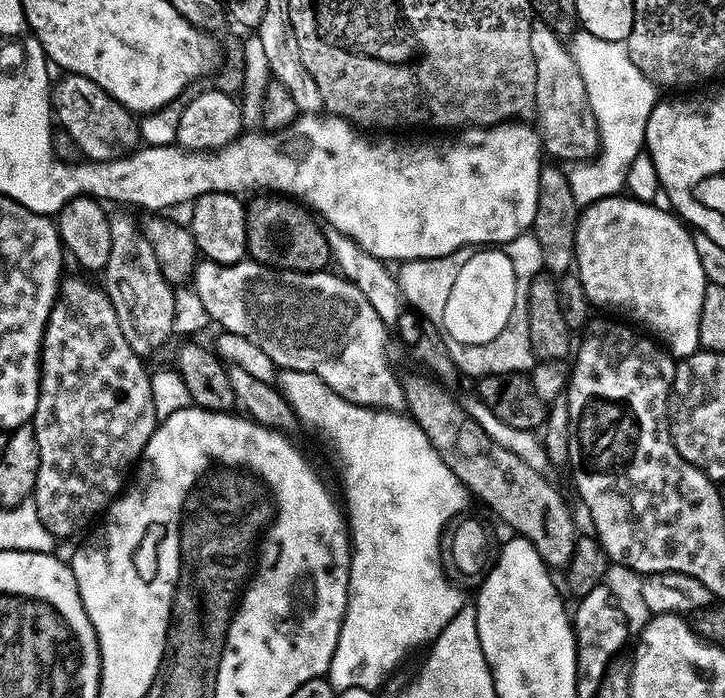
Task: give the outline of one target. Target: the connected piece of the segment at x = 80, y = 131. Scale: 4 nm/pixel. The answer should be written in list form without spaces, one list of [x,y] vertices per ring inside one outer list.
[[[64,74],[61,77],[61,80],[57,84],[55,81],[50,88],[54,120],[59,127],[66,130],[66,134],[70,134],[70,138],[74,138],[74,142],[78,142],[81,153],[89,161],[117,160],[136,151],[142,140],[142,132],[138,127],[137,117],[133,113],[126,111],[114,98],[110,98],[110,94],[106,94],[106,90],[102,90],[94,82],[90,82],[90,78],[75,74]]]

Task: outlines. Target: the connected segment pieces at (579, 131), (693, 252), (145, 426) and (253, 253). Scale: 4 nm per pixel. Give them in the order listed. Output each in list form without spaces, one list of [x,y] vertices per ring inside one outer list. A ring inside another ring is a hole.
[[[533,23],[530,30],[530,54],[536,59],[536,110],[538,131],[543,151],[553,156],[553,161],[583,162],[595,157],[600,151],[598,122],[590,110],[586,98],[586,86],[571,51],[565,41],[544,24]]]
[[[628,194],[607,196],[598,202],[588,205],[587,208],[579,213],[576,222],[576,262],[574,272],[575,275],[580,277],[582,286],[586,286],[586,298],[589,304],[595,306],[597,309],[613,308],[614,311],[621,312],[621,314],[616,313],[621,317],[629,316],[629,318],[624,318],[631,321],[633,325],[639,326],[645,333],[655,337],[673,357],[683,358],[701,351],[698,326],[700,325],[700,311],[702,310],[702,298],[704,297],[704,289],[706,287],[706,277],[702,270],[702,262],[698,258],[698,250],[692,241],[692,232],[671,211],[668,211],[669,213],[663,212],[662,209],[656,207],[657,205],[655,203],[644,203],[640,200],[633,199]]]
[[[65,275],[61,279],[57,298],[52,304],[48,321],[44,327],[44,343],[40,345],[40,393],[36,412],[30,421],[38,442],[38,458],[40,459],[34,499],[38,506],[38,518],[42,518],[42,526],[46,526],[46,530],[50,530],[52,536],[57,538],[72,536],[75,532],[82,531],[96,515],[97,519],[108,505],[121,495],[126,484],[126,477],[133,471],[134,465],[140,457],[144,455],[146,442],[150,442],[158,423],[154,414],[154,398],[150,394],[152,378],[149,369],[144,369],[144,364],[145,361],[137,356],[134,350],[130,350],[130,342],[126,342],[126,338],[122,334],[122,326],[118,326],[118,314],[103,287],[96,285],[95,288],[94,285],[87,284],[86,281],[79,280],[76,276]]]
[[[256,194],[252,198],[244,209],[247,255],[251,259],[271,268],[295,272],[323,272],[329,267],[327,233],[321,221],[303,203],[280,194]]]

